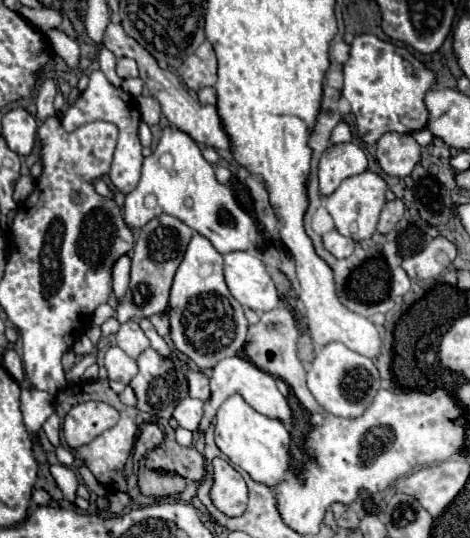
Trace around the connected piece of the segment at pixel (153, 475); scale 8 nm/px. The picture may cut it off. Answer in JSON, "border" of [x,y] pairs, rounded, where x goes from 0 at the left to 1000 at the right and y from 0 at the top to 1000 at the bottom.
{"border":[[[298,866],[294,874],[294,903],[306,922],[370,922],[396,907],[396,896],[379,881],[319,874]]]}

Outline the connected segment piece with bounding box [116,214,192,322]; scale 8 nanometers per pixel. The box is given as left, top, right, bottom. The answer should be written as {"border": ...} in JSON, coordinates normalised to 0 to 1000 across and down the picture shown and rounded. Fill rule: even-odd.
{"border":[[[340,398],[323,405],[294,435],[289,454],[277,468],[281,480],[281,506],[277,506],[277,532],[264,554],[247,569],[247,595],[272,599],[281,591],[319,591],[323,584],[349,580],[362,554],[362,535],[370,509],[387,487],[396,457],[409,442],[409,428],[379,405],[362,398]]]}

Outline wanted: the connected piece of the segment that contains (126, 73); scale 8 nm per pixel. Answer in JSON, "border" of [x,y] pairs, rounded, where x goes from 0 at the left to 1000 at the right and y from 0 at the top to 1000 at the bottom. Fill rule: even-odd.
{"border":[[[255,108],[247,134],[255,145],[289,145],[294,141],[294,123],[281,108]]]}

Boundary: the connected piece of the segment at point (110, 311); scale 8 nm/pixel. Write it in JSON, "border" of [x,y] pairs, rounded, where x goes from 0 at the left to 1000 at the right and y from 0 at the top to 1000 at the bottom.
{"border":[[[213,565],[213,569],[200,576],[200,584],[196,584],[196,599],[200,599],[204,606],[217,606],[234,587],[243,587],[243,572],[230,569],[230,565]]]}

